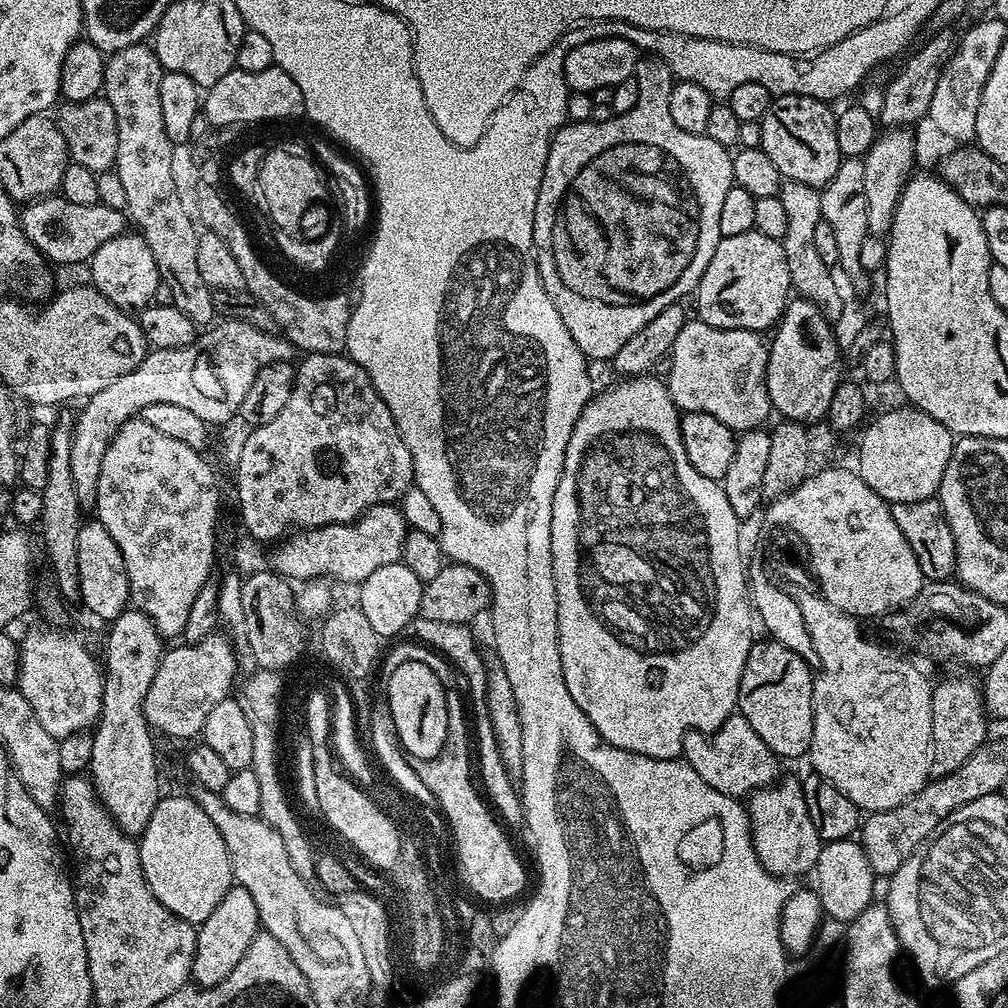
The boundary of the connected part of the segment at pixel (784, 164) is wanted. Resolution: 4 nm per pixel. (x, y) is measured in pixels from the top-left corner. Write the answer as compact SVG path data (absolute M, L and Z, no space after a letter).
M786 94L773 99L770 110L760 119L762 138L760 148L778 166L784 180L802 182L811 188L823 189L838 174L842 159L838 150L836 112L829 101L810 98L802 94Z

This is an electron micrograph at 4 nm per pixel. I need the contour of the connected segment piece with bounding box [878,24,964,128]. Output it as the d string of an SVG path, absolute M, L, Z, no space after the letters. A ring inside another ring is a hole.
M959 25L935 29L928 42L920 49L915 49L889 82L882 100L880 112L881 123L888 128L904 128L915 125L926 116L936 99L938 78L943 76L946 67L956 57L963 40L964 32ZM918 50L918 51L917 51ZM885 123L885 124L884 124Z

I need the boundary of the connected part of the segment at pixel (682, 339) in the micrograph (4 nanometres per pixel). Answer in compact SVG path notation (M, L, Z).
M699 318L685 322L682 330L678 330L678 338L674 338L674 346L670 353L672 365L668 368L668 376L666 375L668 392L681 413L705 412L718 418L718 422L722 422L737 434L761 427L765 423L763 420L774 412L766 386L769 345L764 339L759 332L715 328L703 324Z

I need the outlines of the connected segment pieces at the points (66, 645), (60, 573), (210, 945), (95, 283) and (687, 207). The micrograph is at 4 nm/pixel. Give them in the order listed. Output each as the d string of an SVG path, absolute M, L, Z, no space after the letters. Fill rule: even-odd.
M59 627L32 628L25 634L20 646L20 679L18 687L22 695L34 706L38 722L42 722L46 734L57 738L73 736L75 732L91 729L100 719L104 681L102 668L80 640Z
M71 423L60 424L51 429L50 471L46 477L46 486L42 494L42 514L38 531L44 538L44 550L52 563L54 583L60 589L65 601L76 602L80 599L78 586L78 530L82 523L82 509L78 502L78 493L74 490L74 473L70 470L70 442L72 441Z
M233 886L214 906L214 914L206 918L196 928L196 949L194 950L194 962L192 963L191 979L195 981L200 988L213 988L222 982L242 962L242 954L250 946L250 942L261 931L260 919L258 918L258 906L254 906L254 898L245 888Z
M125 234L110 238L110 242L98 246L90 261L90 267L92 287L98 289L110 302L114 302L114 306L125 310L139 310L153 303L155 290L160 285L160 275L158 266L154 266L154 254L150 254L150 246L143 236Z
M651 54L645 55L636 64L636 75L634 79L638 82L638 90L640 97L638 102L630 111L613 114L610 122L594 123L592 120L583 120L581 124L574 124L571 122L565 123L563 128L559 128L557 132L552 135L550 142L550 150L546 158L546 166L542 174L542 186L538 190L538 206L534 210L534 248L536 249L536 265L540 271L540 281L546 290L546 294L550 298L550 302L554 302L554 310L558 310L558 314L562 318L562 322L566 326L566 330L570 330L570 338L574 338L574 342L582 351L589 361L604 360L604 362L611 361L614 354L618 354L618 350L622 350L622 346L626 346L626 342L630 342L630 338L634 338L634 334L638 334L638 330L642 330L642 326L646 326L646 322L650 322L650 318L658 318L658 314L662 314L662 310L666 310L666 306L683 301L683 296L691 297L696 291L698 282L702 278L702 274L706 270L706 266L710 266L710 258L714 258L714 250L720 241L720 227L718 226L718 218L722 211L722 202L726 199L726 190L734 187L732 179L732 156L729 149L720 145L716 141L712 141L708 135L699 136L698 134L686 134L686 130L678 130L678 126L674 122L674 117L670 115L670 90L674 83L674 77L670 66L666 66L666 62L662 58L653 56Z

